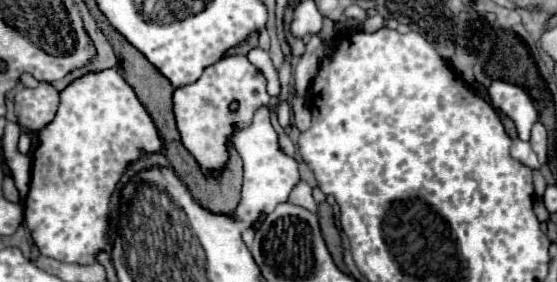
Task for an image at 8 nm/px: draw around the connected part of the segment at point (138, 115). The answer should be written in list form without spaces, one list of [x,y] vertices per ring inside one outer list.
[[[103,70],[89,78],[79,78],[61,92],[55,122],[51,122],[51,126],[39,134],[31,186],[25,200],[25,224],[43,256],[77,264],[95,262],[95,254],[107,248],[107,214],[111,192],[117,190],[125,166],[139,158],[141,152],[161,152],[159,134],[151,122],[151,116],[147,110],[143,110],[135,92],[117,70]]]

